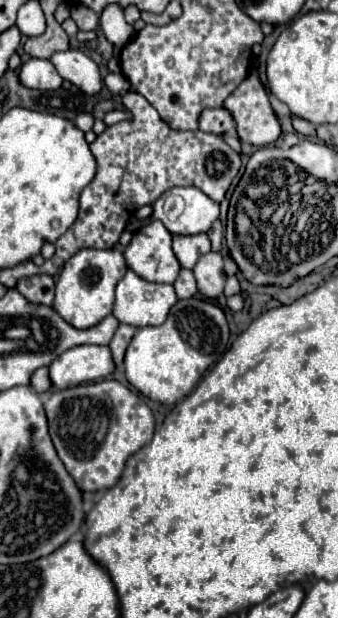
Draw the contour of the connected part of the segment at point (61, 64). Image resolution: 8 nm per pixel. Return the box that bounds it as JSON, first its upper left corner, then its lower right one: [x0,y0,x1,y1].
[51,49,103,95]

